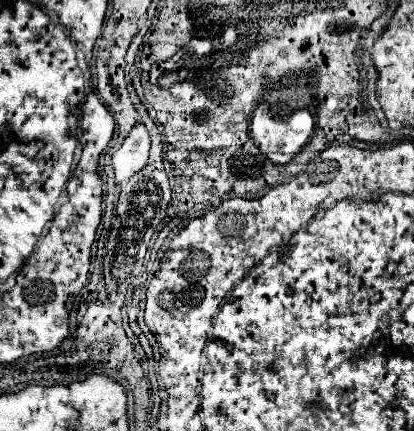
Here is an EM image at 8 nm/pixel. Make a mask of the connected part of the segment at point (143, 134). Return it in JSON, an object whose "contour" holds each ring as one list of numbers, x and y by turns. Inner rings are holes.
{"contour":[[136,123,130,135,120,145,120,149,112,153,112,171,116,185,124,185,146,165,148,149,150,149,148,131,142,123]]}

